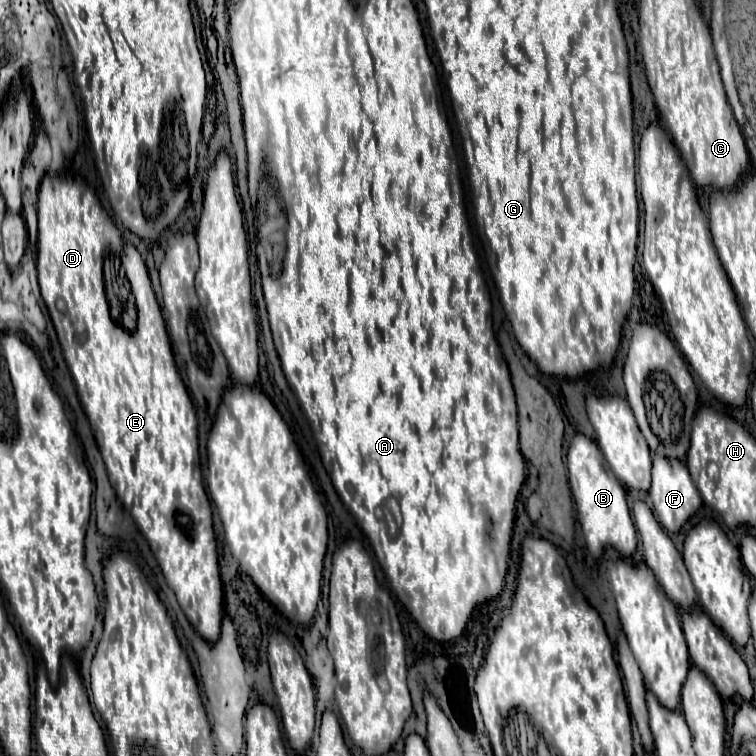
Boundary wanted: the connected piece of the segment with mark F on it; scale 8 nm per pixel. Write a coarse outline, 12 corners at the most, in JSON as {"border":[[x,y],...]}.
{"border":[[653,456],[649,496],[665,530],[701,506],[683,460]]}

